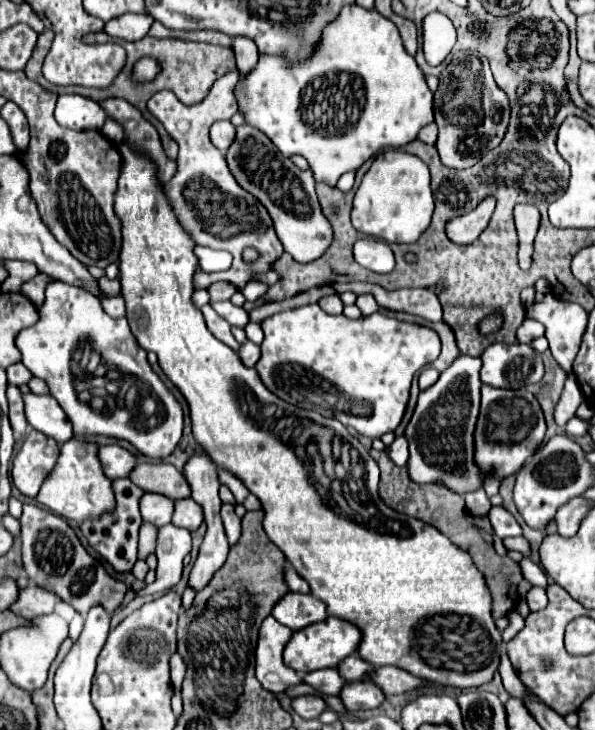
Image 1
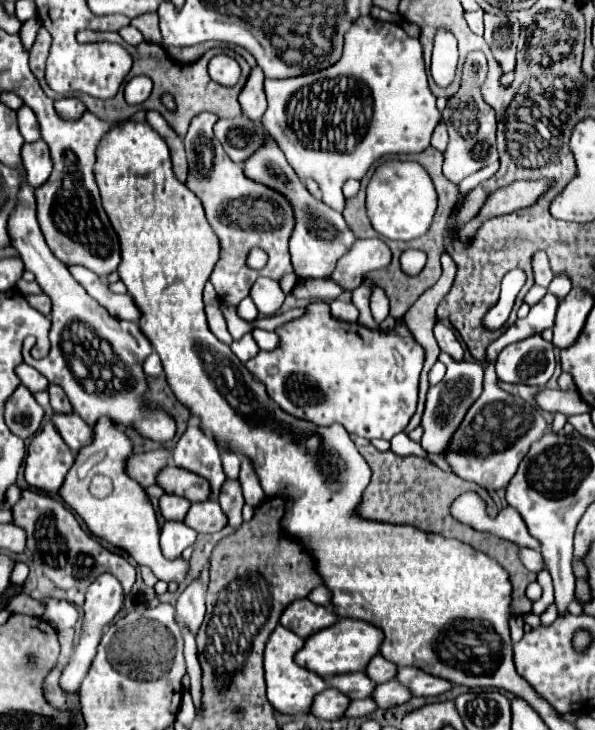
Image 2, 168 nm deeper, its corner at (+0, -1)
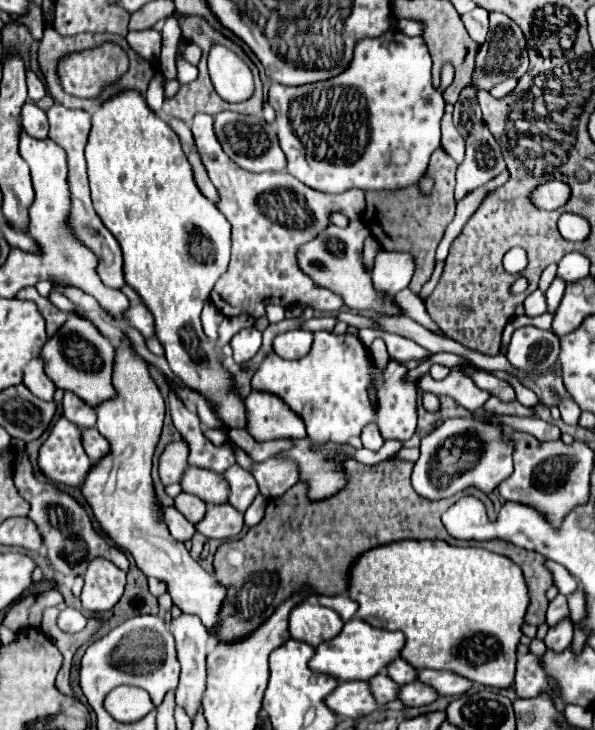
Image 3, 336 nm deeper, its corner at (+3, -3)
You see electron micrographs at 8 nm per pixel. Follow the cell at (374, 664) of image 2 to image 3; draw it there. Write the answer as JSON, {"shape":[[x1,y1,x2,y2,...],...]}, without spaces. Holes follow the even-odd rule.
{"shape":[[399,658,393,664,389,664,387,674,393,676,393,680,397,680,399,684,409,684,409,682,417,680,417,670,409,662,405,662,403,658]]}

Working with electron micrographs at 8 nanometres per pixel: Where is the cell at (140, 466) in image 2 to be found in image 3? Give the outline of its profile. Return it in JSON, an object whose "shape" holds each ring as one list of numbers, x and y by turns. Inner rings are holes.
{"shape":[[185,440,167,444,159,460,159,476,165,486,181,480,181,476,187,470,187,456,189,456,189,444]]}

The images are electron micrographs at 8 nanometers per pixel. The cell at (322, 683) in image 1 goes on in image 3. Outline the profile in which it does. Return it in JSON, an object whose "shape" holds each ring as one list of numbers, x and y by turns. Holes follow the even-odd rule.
{"shape":[[377,674,373,676,373,680,369,680,369,684,373,684,373,696,377,698,379,706,385,706,393,700,399,698,399,690,401,690,401,684,397,684,395,680,391,680,387,674]]}

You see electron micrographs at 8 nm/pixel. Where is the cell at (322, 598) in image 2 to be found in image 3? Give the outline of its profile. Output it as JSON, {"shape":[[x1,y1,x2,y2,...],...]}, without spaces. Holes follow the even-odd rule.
{"shape":[[341,594,341,596,319,596,319,604,327,606,327,608,331,608,335,612,339,612,341,618,343,618,343,622,351,620,355,616,357,608,359,608,357,602,351,600,347,594]]}

